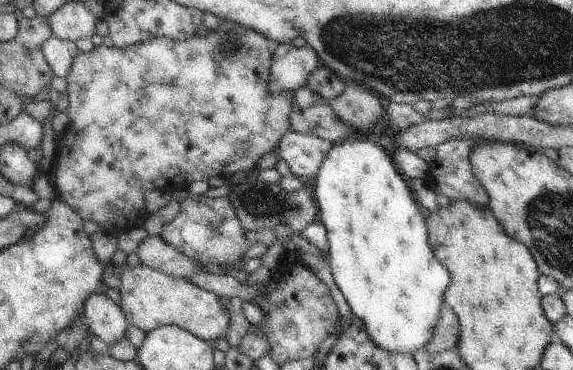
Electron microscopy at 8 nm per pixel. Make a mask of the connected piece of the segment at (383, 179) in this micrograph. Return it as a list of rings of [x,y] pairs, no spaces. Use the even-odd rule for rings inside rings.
[[[350,137],[341,141],[342,143],[333,144],[333,148],[327,153],[326,159],[320,166],[316,176],[315,199],[319,207],[319,219],[325,225],[327,231],[327,242],[329,243],[328,255],[331,274],[335,281],[336,287],[345,297],[348,305],[351,307],[354,316],[358,316],[364,322],[369,338],[378,346],[389,352],[398,354],[414,354],[418,350],[426,349],[427,345],[434,337],[435,329],[441,319],[442,306],[445,304],[444,292],[450,285],[450,273],[448,269],[441,264],[436,256],[432,253],[428,241],[428,228],[426,223],[426,211],[416,201],[408,180],[403,178],[392,165],[389,156],[384,152],[382,147],[366,137]]]

